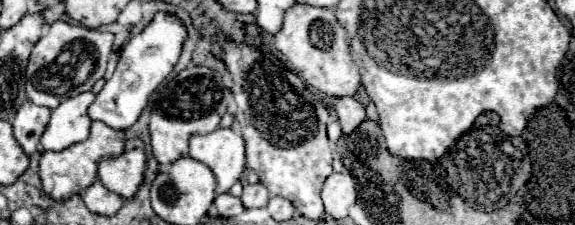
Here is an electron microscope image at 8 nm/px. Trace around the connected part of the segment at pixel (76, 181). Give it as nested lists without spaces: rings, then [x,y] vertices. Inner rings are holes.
[[[92,123],[90,135],[86,141],[74,143],[64,151],[42,153],[40,163],[38,163],[38,175],[42,181],[42,189],[54,201],[70,199],[72,195],[82,193],[84,189],[88,189],[88,185],[92,185],[92,181],[96,179],[96,161],[100,161],[100,157],[116,157],[120,153],[124,153],[124,139],[118,135],[118,131],[110,129],[104,123]]]

